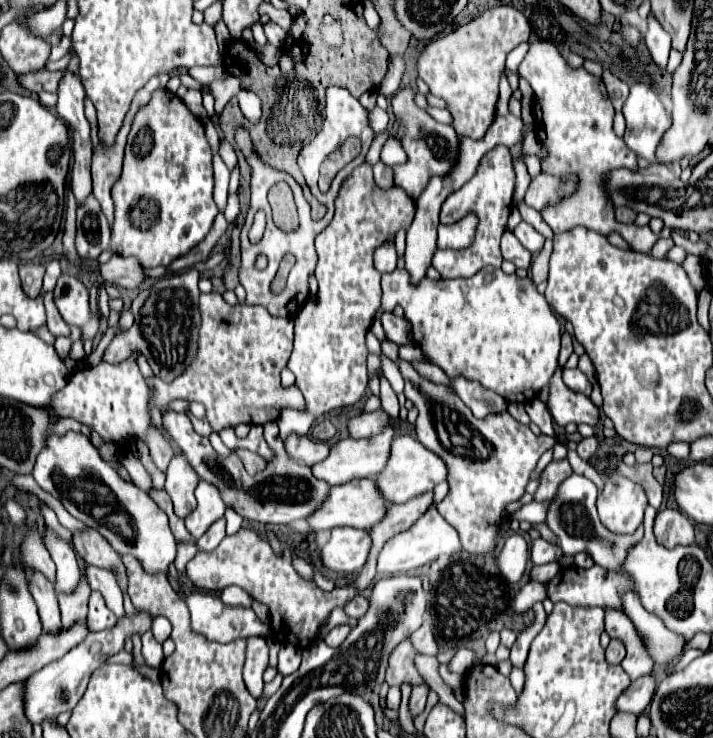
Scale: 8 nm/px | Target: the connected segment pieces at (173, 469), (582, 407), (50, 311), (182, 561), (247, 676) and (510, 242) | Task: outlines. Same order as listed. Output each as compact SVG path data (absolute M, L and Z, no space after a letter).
M176 450L174 460L170 460L166 470L166 492L170 494L174 502L174 512L184 518L184 496L194 494L194 488L198 484L198 474L194 468L186 462L186 456Z
M556 368L554 376L548 382L548 410L558 426L574 424L598 424L598 408L584 394L572 392L560 378L560 368Z
M50 292L44 296L44 306L46 306L46 326L48 326L50 334L52 336L68 336L70 334L70 328L62 320L58 308L54 306L54 300L52 300L52 294Z
M178 542L176 548L178 548L178 554L176 554L176 570L178 572L184 572L186 562L192 560L194 554L196 554L196 546L192 542Z
M265 637L248 638L246 664L244 664L244 682L254 698L260 696L260 684L264 684L263 673L268 666L269 647Z
M508 230L502 236L502 256L504 256L504 260L514 262L516 268L526 268L526 270L530 268L532 254Z

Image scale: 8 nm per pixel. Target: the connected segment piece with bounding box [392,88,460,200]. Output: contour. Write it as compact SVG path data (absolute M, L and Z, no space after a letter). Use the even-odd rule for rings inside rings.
M404 88L398 94L394 94L392 108L394 108L394 116L398 118L398 122L406 124L406 134L404 134L402 146L408 154L406 164L394 166L394 184L404 188L416 200L432 176L450 174L450 168L454 168L454 164L458 160L460 136L456 134L456 130L452 126L440 124L432 116L428 116L424 110L420 110L414 104L414 90L410 90L410 88Z

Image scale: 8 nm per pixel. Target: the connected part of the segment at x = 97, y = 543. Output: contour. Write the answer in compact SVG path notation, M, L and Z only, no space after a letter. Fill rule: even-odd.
M96 530L78 532L78 534L74 534L72 544L74 544L76 552L84 558L86 564L92 564L92 566L110 570L110 572L116 576L118 586L120 586L122 592L126 594L126 588L128 588L126 566L122 564L118 552L114 552L114 548L110 548L108 540L106 540L102 534L98 534Z

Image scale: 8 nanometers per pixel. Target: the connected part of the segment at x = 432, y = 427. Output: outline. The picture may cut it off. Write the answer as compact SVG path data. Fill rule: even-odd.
M398 360L400 374L404 378L404 396L412 400L412 404L418 408L418 420L416 420L416 434L418 440L436 456L440 456L448 468L448 496L438 504L438 512L458 530L462 548L470 554L488 554L494 550L496 532L502 526L504 518L504 506L508 502L516 502L528 484L530 472L536 468L536 462L540 456L551 449L557 440L551 436L532 434L532 430L518 420L514 420L508 412L488 414L484 420L478 420L470 408L444 384L434 384L432 380L420 376L414 366L406 360Z

